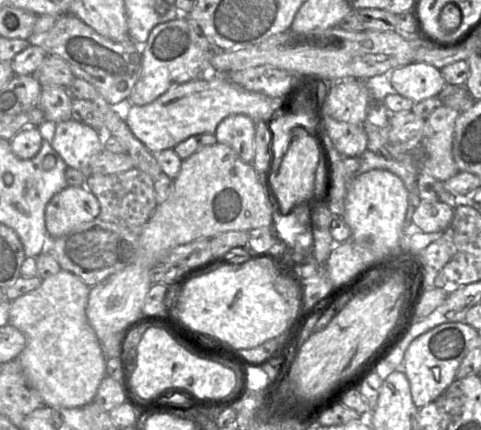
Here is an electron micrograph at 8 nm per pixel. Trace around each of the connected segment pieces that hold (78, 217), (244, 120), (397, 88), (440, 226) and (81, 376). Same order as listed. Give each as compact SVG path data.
M67 186L45 208L45 225L51 238L67 234L100 213L100 203L86 187Z
M243 114L226 117L214 133L220 144L232 148L240 159L252 163L255 155L255 121Z
M411 62L390 72L389 82L395 93L420 102L436 97L445 87L441 69L420 62Z
M421 200L412 221L425 233L443 232L453 219L454 208L444 202Z
M61 269L57 274L43 279L36 290L11 301L8 324L20 330L26 338L25 348L14 360L18 360L28 382L39 392L45 406L85 406L93 401L102 379L106 376L104 351L86 315L90 289L81 278Z

